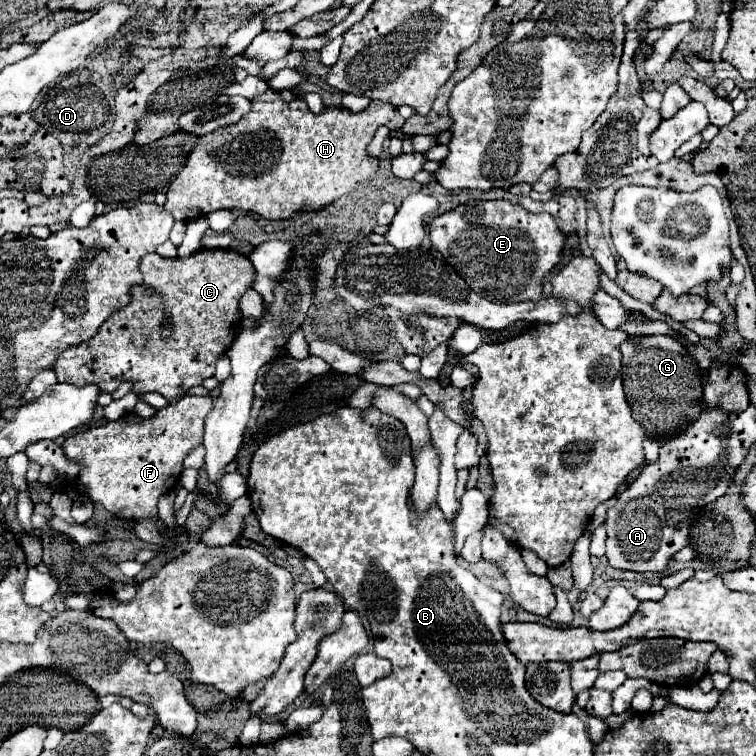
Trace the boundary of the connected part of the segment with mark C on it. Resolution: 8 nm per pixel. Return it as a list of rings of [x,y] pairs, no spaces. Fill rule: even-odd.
[[[201,250],[187,258],[149,254],[141,260],[141,274],[143,284],[133,288],[133,300],[111,314],[91,340],[67,348],[57,358],[53,370],[59,382],[97,384],[107,394],[123,382],[133,382],[133,392],[159,392],[171,402],[215,374],[215,362],[239,332],[239,300],[253,286],[249,258],[235,250]],[[165,322],[171,328],[169,338],[163,338]]]

